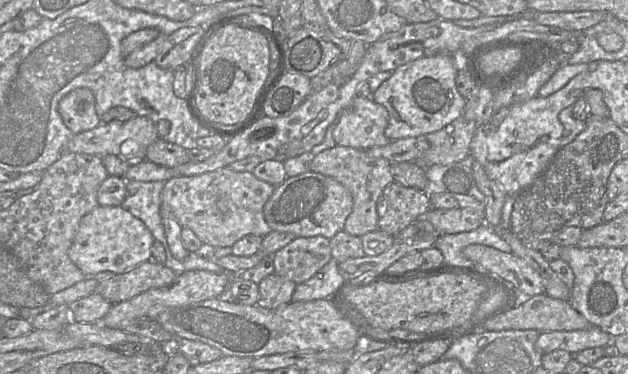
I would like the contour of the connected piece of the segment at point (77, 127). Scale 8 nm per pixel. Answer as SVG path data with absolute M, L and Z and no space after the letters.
M77 88L66 94L58 104L64 124L74 133L91 130L102 121L96 112L96 100L88 88Z

